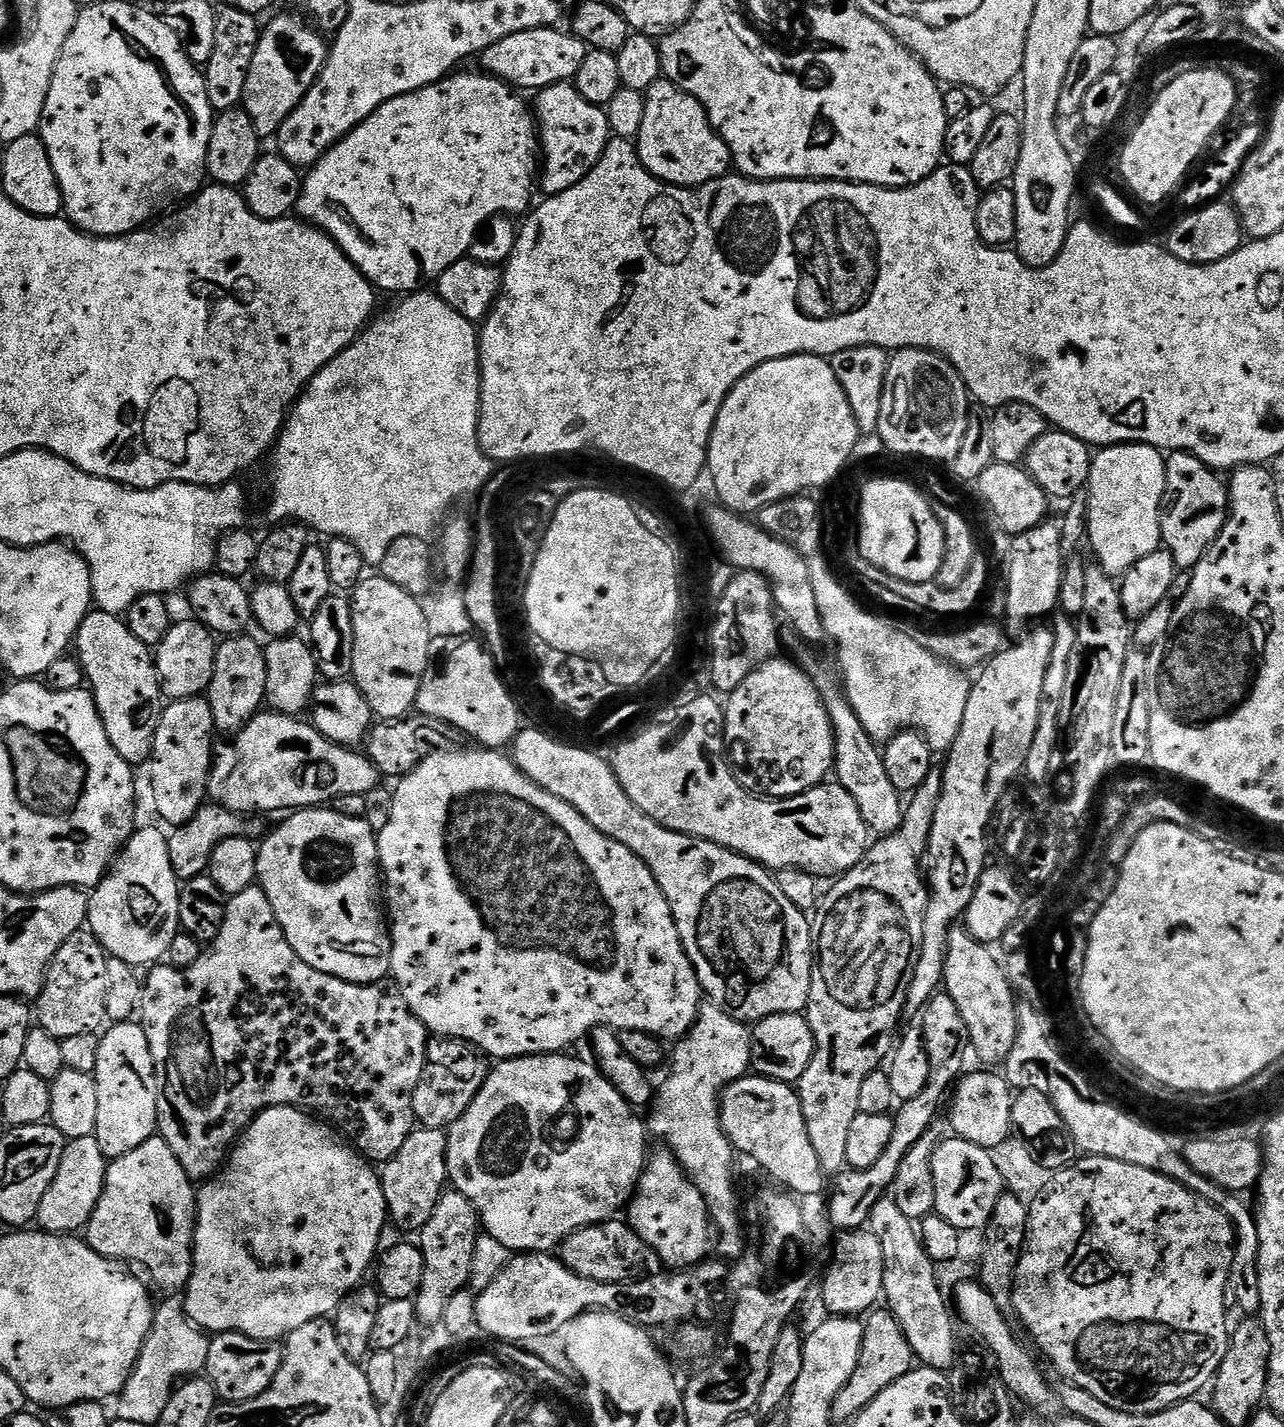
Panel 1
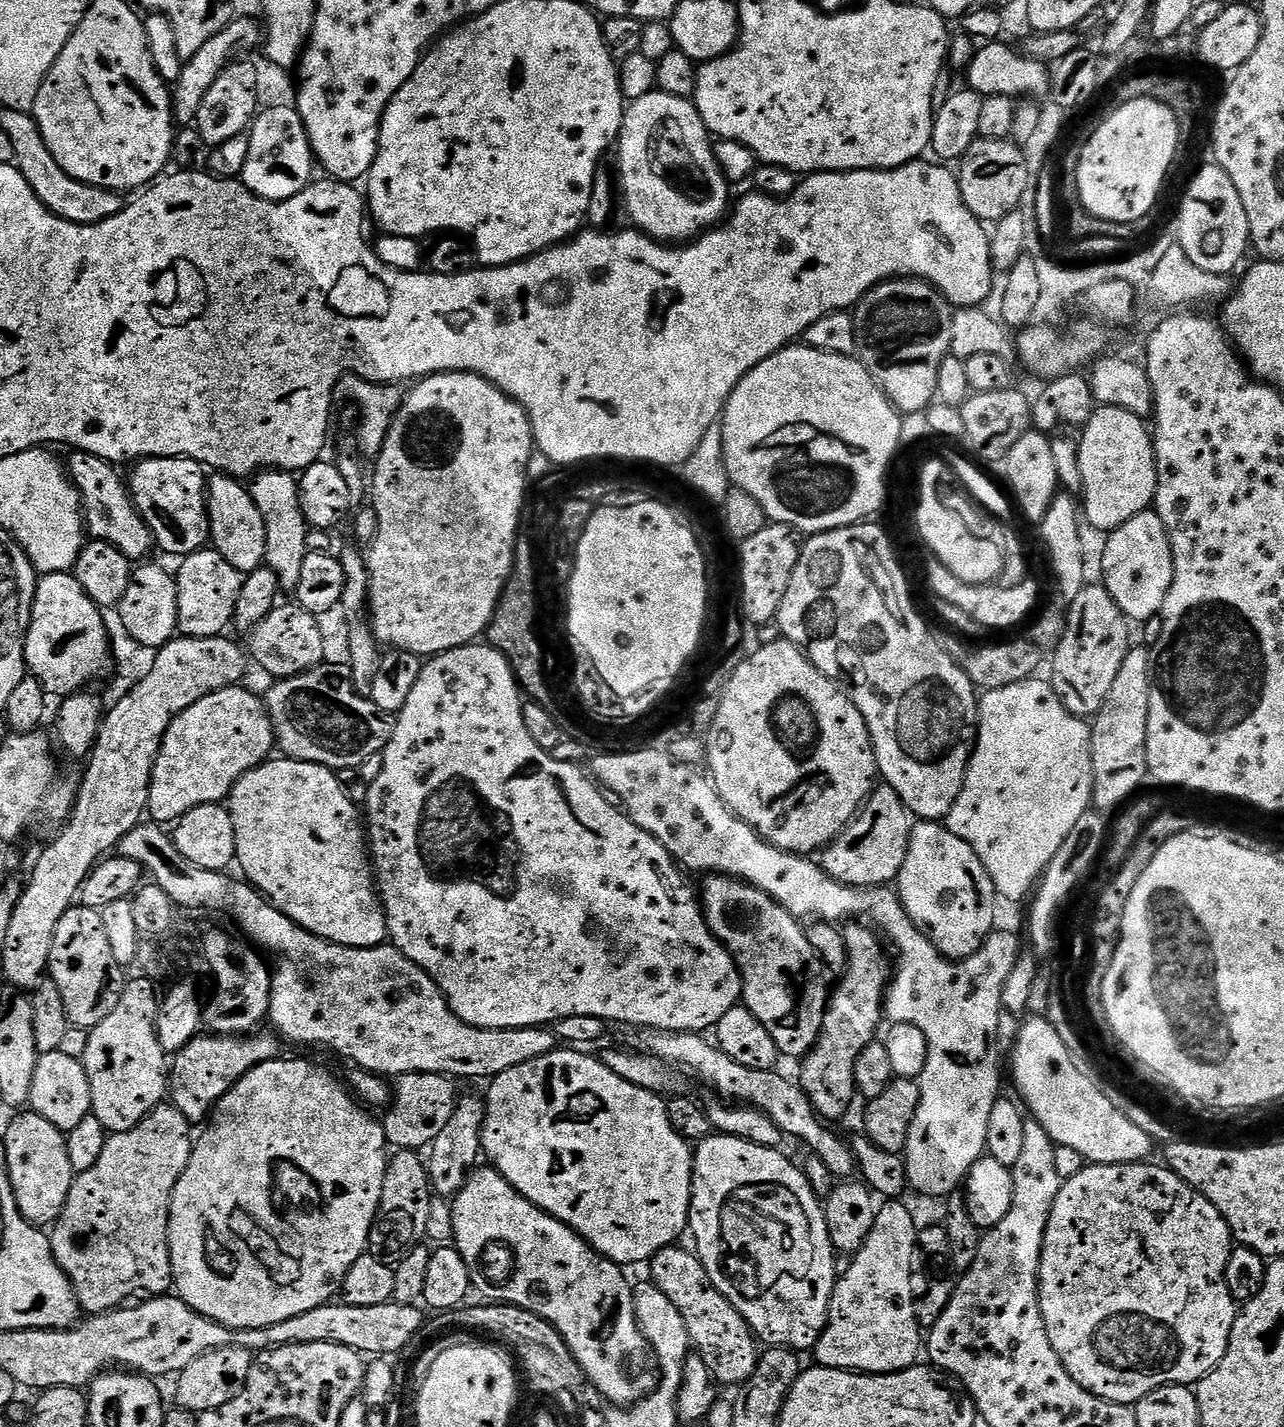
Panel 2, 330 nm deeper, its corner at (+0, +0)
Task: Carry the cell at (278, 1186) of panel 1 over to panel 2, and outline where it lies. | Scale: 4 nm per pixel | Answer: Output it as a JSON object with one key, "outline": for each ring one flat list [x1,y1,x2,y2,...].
{"outline":[[277,1058,251,1068,211,1109,204,1133,193,1143,190,1162,178,1178,178,1186,170,1202,168,1215,168,1245,172,1259,172,1282,175,1295,185,1300,195,1312,227,1328,261,1328,286,1322,306,1310,329,1303,344,1287,344,1279,360,1256,368,1252,368,1239,376,1211,380,1208,382,1182,386,1178,390,1145,384,1138,384,1125,375,1120,343,1088,330,1073,308,1060]]}

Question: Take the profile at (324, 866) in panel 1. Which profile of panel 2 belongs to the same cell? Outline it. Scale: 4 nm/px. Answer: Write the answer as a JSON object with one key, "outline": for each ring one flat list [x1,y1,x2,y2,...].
{"outline":[[287,758,269,759,250,770,232,788,226,801,234,822,235,863,240,864,243,879,269,904,286,914,298,926,338,946,369,948,388,940,388,920,378,895,370,844,362,823,362,812,350,802,348,791,340,785,339,775,321,764]]}

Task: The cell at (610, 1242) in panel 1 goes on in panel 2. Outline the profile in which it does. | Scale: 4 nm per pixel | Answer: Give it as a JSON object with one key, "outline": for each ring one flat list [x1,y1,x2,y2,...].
{"outline":[[681,1246,663,1248,654,1254,650,1261,652,1267,651,1283,656,1285,670,1302,682,1314,682,1322,686,1322,686,1330,695,1355,705,1363,706,1370,717,1385,733,1384,739,1386,756,1372,762,1355,761,1345,752,1328,734,1310,734,1306,717,1290,714,1282,710,1282,710,1274,706,1274,706,1266,702,1266,695,1251,688,1252]]}

